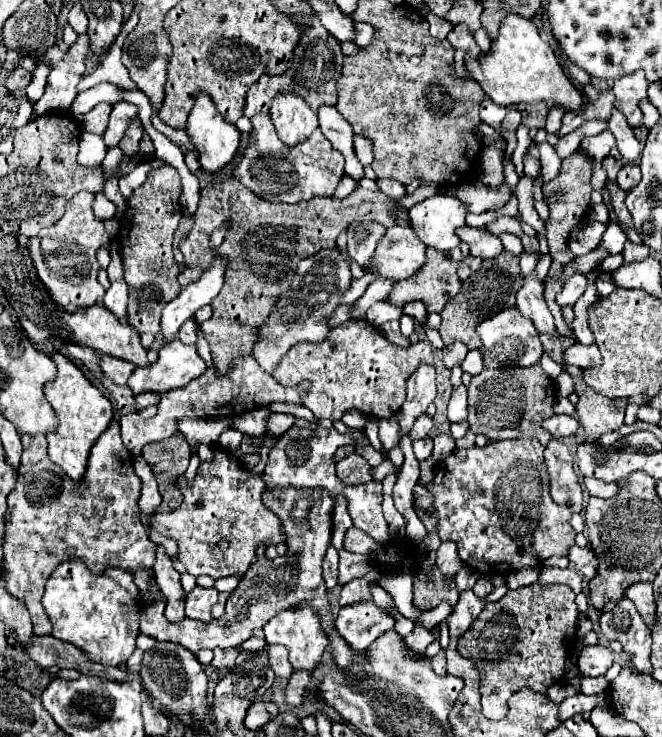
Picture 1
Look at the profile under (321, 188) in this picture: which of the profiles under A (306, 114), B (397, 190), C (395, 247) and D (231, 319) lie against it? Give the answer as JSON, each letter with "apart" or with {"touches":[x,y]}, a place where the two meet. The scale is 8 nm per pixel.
{"A":{"touches":[282,140]},"B":"apart","C":"apart","D":{"touches":[278,201]}}

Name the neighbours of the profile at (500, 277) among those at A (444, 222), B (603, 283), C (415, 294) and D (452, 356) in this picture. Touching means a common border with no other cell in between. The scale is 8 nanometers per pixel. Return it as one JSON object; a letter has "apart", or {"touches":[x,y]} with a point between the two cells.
{"A":"apart","B":"apart","C":{"touches":[452,297]},"D":{"touches":[459,341]}}

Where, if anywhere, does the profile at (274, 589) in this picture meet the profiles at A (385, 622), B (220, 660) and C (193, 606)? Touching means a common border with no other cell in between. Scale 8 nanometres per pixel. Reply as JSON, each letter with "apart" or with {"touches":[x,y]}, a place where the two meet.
{"A":{"touches":[345,640]},"B":{"touches":[226,648]},"C":{"touches":[198,620]}}

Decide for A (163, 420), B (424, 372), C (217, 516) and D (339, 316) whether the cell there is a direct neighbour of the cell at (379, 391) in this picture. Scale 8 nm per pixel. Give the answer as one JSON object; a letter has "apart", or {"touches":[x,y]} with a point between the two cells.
{"A":{"touches":[281,384]},"B":{"touches":[408,379]},"C":"apart","D":{"touches":[340,324]}}

